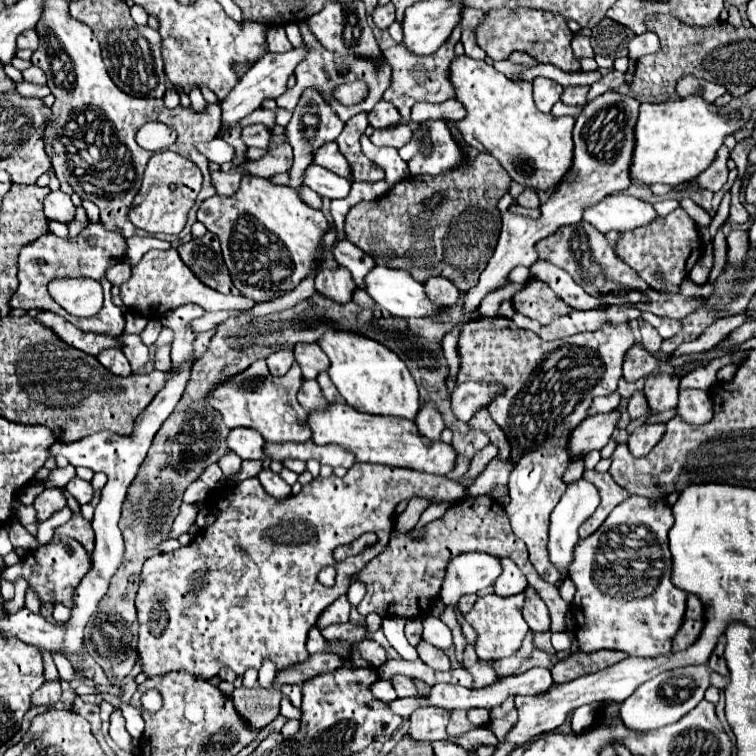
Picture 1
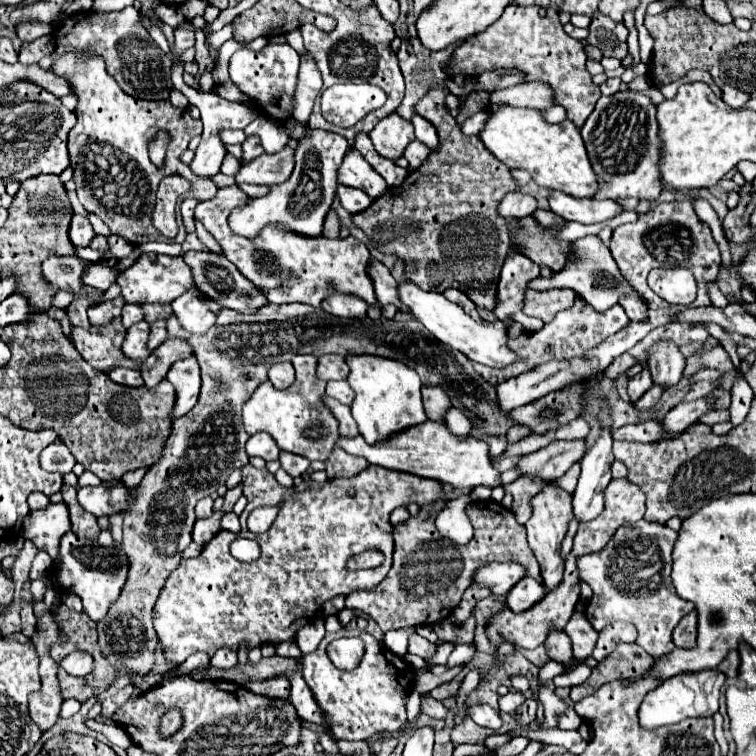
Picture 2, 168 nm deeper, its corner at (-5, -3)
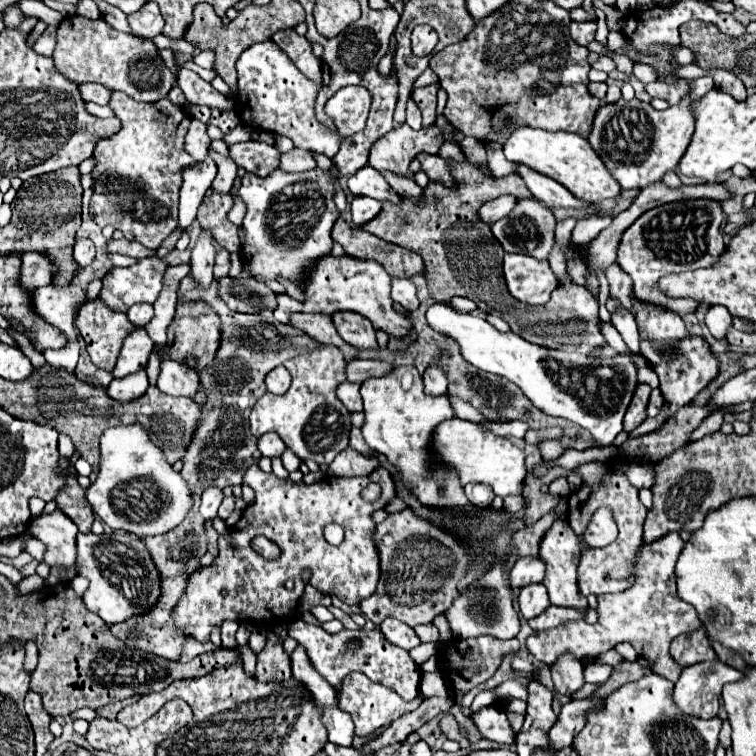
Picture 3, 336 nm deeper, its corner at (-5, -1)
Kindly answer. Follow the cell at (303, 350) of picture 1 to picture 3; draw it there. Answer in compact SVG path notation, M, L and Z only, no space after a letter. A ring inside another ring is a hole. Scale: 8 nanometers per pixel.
M354 359L346 363L346 379L348 381L366 381L366 377L378 377L382 373L388 373L392 369L390 363L386 361L366 361L366 359Z

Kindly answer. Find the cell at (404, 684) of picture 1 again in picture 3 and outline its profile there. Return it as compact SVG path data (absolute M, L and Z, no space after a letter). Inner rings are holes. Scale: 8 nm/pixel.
M450 713L442 715L442 719L440 719L440 729L446 733L448 739L456 739L456 741L460 741L460 747L468 747L468 739L464 739L464 737L460 735L460 731L458 731L458 723L456 723L454 715L450 715Z

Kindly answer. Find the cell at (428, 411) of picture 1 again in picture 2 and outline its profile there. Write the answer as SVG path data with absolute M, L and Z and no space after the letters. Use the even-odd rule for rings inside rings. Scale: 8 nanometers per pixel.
M422 385L422 399L424 409L432 421L442 421L446 409L450 407L450 399L446 391L438 385Z

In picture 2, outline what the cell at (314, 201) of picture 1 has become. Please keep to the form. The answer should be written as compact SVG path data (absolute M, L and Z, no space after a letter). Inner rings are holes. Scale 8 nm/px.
M330 209L328 217L326 217L326 223L324 223L324 237L328 237L328 239L338 237L338 215L336 215L334 209Z

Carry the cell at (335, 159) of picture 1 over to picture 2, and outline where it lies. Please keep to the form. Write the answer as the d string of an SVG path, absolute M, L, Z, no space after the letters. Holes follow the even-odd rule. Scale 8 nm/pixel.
M350 149L346 153L344 163L338 171L338 181L340 185L362 189L374 199L378 199L388 189L386 181L368 165L368 161L356 149Z

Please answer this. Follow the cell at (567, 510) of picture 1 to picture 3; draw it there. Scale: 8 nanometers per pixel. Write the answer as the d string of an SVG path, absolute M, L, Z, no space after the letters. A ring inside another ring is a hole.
M446 303L430 305L426 311L426 321L434 331L456 341L462 357L468 363L516 383L540 411L574 421L576 425L590 431L592 439L598 441L600 447L612 445L616 435L622 431L626 407L638 385L636 365L628 355L590 361L580 353L552 351L528 343L512 331L500 333L486 319L470 313L460 313Z

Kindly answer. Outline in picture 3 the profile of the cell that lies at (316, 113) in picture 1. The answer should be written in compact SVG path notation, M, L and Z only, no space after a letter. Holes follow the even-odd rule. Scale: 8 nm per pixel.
M336 165L322 171L320 167L302 173L282 173L276 169L268 177L256 173L246 173L238 195L246 203L244 215L244 257L252 263L252 273L264 279L276 279L278 275L302 283L304 271L322 255L330 253L332 237L330 229L338 219L338 209L334 205L334 183L340 177Z

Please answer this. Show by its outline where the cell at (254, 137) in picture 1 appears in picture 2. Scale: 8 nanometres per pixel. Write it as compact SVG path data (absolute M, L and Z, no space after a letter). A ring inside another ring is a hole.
M246 137L246 141L242 143L242 161L248 163L262 153L264 153L264 149L260 145L260 139L258 137Z

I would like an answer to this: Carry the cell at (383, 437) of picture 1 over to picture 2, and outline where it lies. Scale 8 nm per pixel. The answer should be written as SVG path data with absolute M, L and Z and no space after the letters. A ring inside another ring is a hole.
M442 421L420 423L416 427L410 427L398 435L390 437L388 441L382 441L376 445L368 445L362 437L354 437L354 439L342 437L338 441L338 445L342 449L350 451L350 455L364 457L372 465L412 473L412 475L424 477L424 479L434 479L434 481L448 483L458 489L466 489L466 487L474 489L478 485L486 485L486 487L494 489L494 487L502 485L500 473L494 469L494 465L490 461L488 443L482 439L476 439L472 435L458 437L458 435L450 433L446 423L442 423Z

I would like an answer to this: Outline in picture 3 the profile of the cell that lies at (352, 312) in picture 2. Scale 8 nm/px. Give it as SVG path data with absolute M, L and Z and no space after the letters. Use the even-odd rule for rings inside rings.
M338 311L338 313L332 315L332 321L336 325L338 335L348 345L354 345L354 347L360 347L360 349L368 349L368 347L376 349L378 347L376 337L374 337L374 327L360 313Z

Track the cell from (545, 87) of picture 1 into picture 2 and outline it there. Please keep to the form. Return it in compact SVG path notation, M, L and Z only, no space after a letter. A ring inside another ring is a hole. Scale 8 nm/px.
M524 83L524 85L514 85L506 89L496 89L490 95L490 105L492 107L502 107L502 103L510 107L532 107L532 109L546 109L552 107L552 89L546 83Z

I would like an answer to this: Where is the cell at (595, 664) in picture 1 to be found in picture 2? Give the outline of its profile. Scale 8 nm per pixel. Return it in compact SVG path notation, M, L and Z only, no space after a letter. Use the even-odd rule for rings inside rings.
M622 643L616 647L612 655L608 655L604 661L598 663L598 667L592 669L592 675L586 683L572 687L570 699L576 703L594 691L602 687L604 683L610 683L614 679L642 679L650 673L650 667L654 665L654 659L642 651L638 645Z

